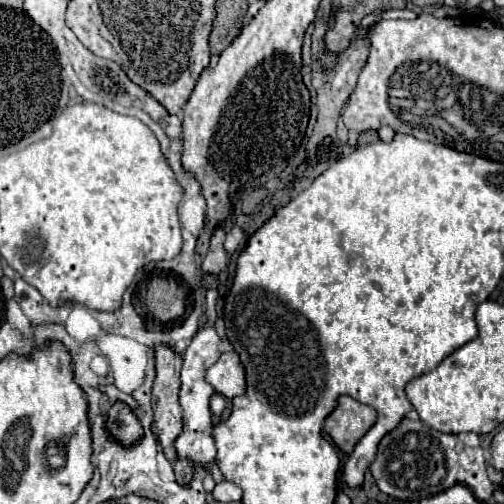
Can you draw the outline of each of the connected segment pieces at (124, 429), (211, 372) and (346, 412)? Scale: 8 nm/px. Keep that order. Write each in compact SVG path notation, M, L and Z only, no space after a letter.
M117 400L109 410L105 418L107 434L119 442L121 446L133 446L143 438L143 426L135 412L121 400Z
M223 352L219 360L207 370L207 382L215 392L235 398L245 394L245 370L235 352Z
M341 396L335 412L331 412L325 420L325 432L343 452L351 454L355 444L365 436L375 420L377 412L371 406L361 404L351 396Z

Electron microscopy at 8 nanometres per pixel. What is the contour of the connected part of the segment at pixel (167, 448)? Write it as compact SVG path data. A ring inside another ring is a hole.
M157 344L155 346L155 380L153 380L153 400L151 400L151 406L153 406L153 434L161 440L163 444L163 452L165 456L169 458L169 462L173 464L173 470L175 470L175 476L177 476L177 482L181 484L187 484L191 478L193 478L193 470L195 466L189 462L189 460L179 460L177 454L175 454L175 448L173 448L173 442L175 438L181 434L183 430L183 412L181 412L181 406L179 406L179 372L181 372L181 354L173 350L171 344Z

